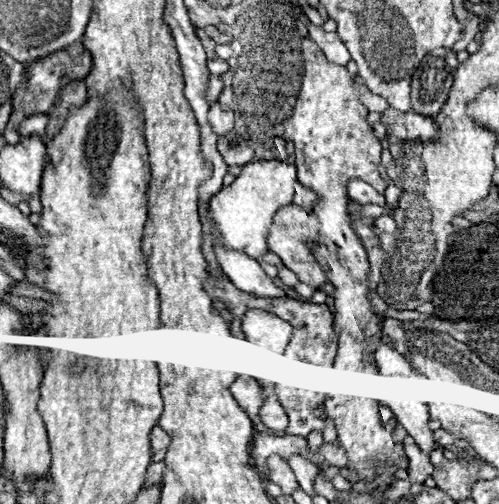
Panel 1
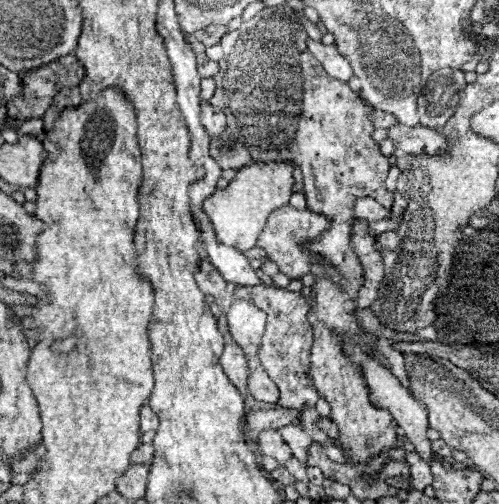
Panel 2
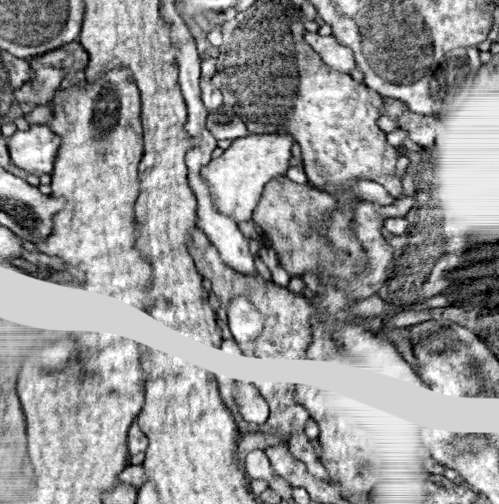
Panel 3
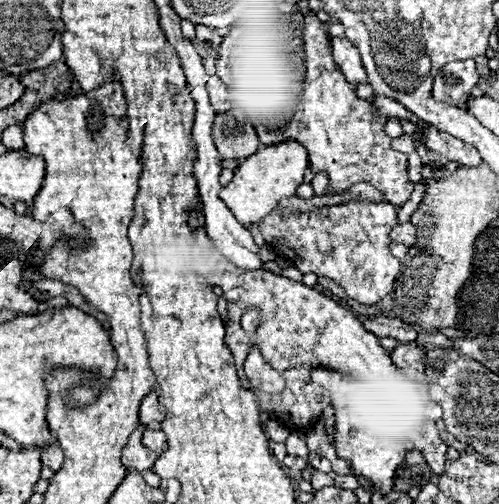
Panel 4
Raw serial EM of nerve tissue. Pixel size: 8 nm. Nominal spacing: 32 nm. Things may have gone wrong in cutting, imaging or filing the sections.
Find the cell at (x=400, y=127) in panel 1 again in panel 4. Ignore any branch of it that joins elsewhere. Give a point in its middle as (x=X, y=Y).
(x=455, y=150)

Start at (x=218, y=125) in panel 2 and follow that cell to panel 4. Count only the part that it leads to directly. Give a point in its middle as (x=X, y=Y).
(x=220, y=96)

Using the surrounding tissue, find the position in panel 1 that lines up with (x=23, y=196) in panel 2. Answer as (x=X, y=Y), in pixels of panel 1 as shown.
(x=28, y=206)

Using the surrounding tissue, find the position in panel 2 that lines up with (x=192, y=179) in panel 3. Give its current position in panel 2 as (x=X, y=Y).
(x=196, y=212)

